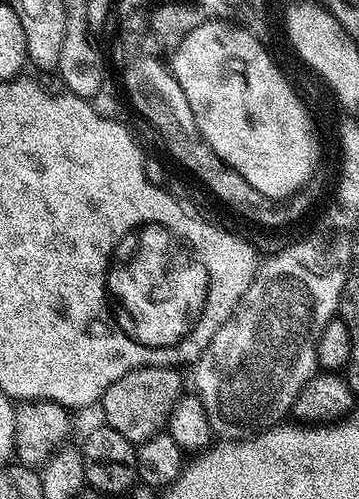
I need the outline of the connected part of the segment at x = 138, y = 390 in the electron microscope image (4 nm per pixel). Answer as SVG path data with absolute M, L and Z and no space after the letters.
M160 366L142 368L128 372L121 379L115 380L103 393L100 400L103 422L116 429L137 445L161 432L168 422L174 403L181 396L180 377L175 368Z

